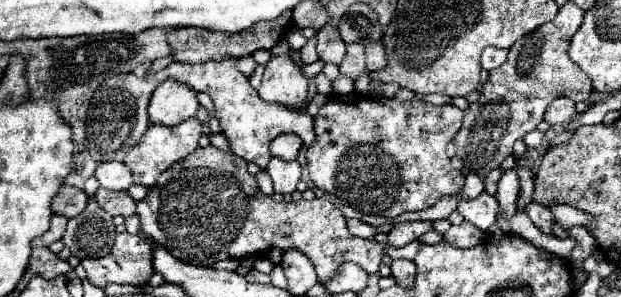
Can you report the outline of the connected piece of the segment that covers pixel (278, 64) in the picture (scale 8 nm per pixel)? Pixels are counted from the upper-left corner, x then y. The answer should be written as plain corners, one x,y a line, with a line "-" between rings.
293,53
271,57
259,87
261,99
287,105
289,109
297,109
307,97
307,79
301,65
295,63

